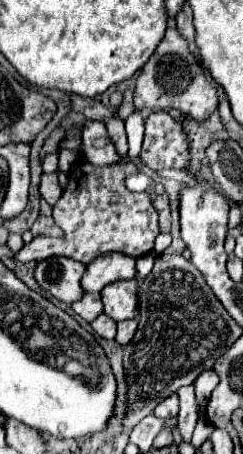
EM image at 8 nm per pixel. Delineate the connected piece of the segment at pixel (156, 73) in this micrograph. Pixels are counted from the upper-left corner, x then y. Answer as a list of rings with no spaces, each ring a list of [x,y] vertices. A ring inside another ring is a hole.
[[[167,28],[165,38],[149,58],[149,62],[141,68],[141,74],[137,78],[135,86],[135,106],[139,110],[149,108],[177,108],[189,118],[195,120],[205,120],[211,116],[211,112],[217,110],[219,106],[219,96],[217,88],[211,86],[211,82],[205,78],[203,68],[199,68],[197,58],[189,52],[187,40],[179,34],[177,28]]]

